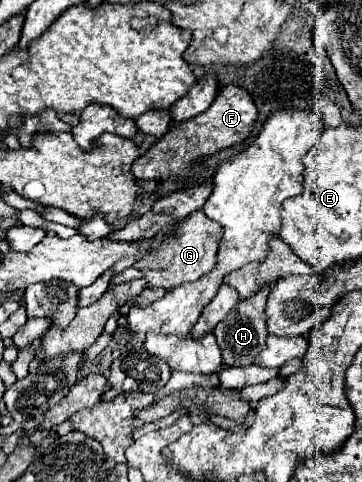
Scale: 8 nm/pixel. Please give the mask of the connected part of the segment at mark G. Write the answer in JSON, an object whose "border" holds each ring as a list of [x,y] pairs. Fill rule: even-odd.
{"border":[[[194,211],[178,223],[178,231],[174,233],[176,233],[174,239],[162,239],[160,245],[150,251],[150,255],[144,255],[132,267],[114,275],[110,283],[118,285],[136,277],[144,277],[148,281],[148,287],[174,289],[182,283],[196,281],[202,275],[210,273],[216,265],[216,253],[218,253],[218,241],[222,237],[222,227],[214,223],[212,219],[208,219],[202,211]]]}

